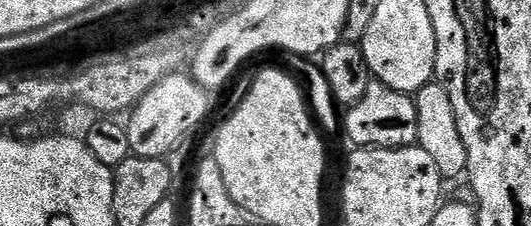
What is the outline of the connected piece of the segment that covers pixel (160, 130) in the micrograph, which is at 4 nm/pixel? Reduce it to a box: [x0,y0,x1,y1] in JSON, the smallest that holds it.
[125,73,208,159]

